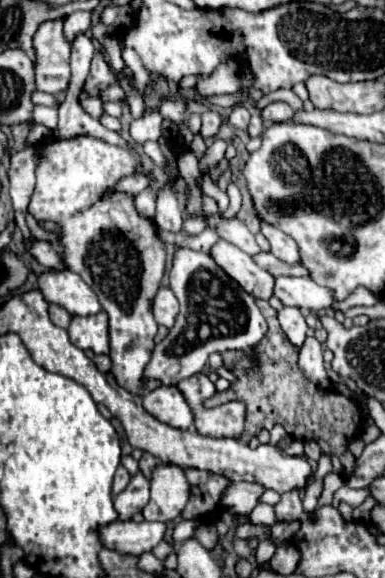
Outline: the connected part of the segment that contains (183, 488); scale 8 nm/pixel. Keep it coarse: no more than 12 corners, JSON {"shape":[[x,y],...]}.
{"shape":[[159,464],[145,520],[171,522],[189,502],[185,472]]}

